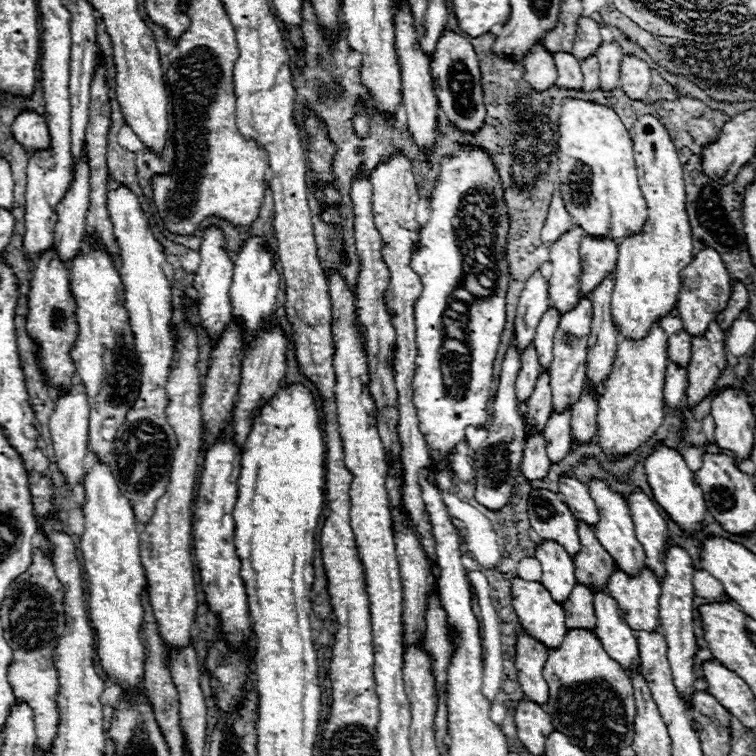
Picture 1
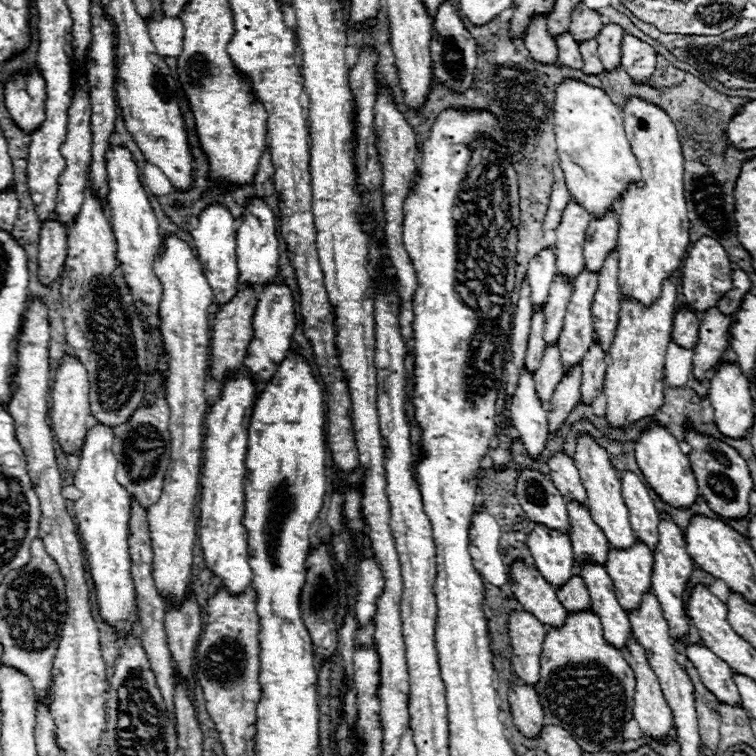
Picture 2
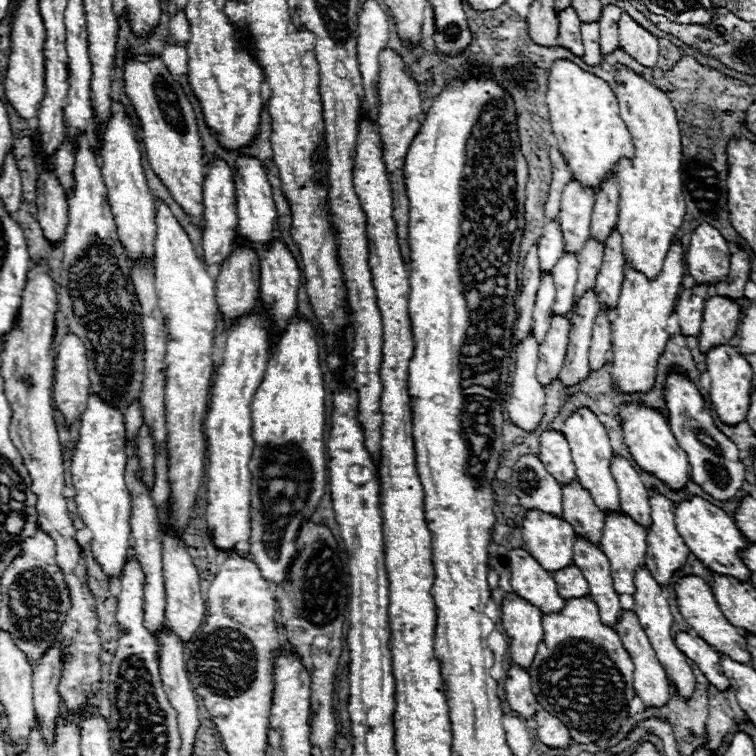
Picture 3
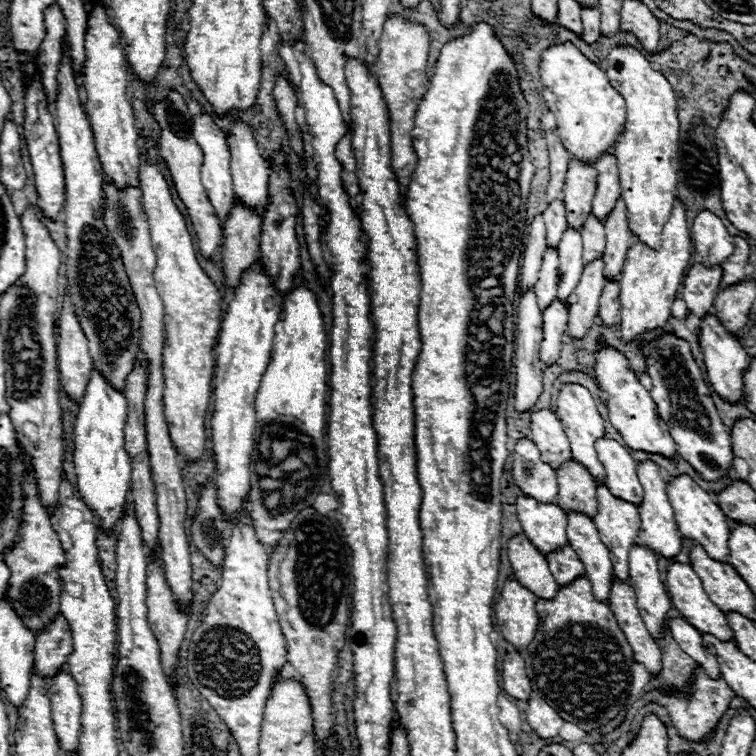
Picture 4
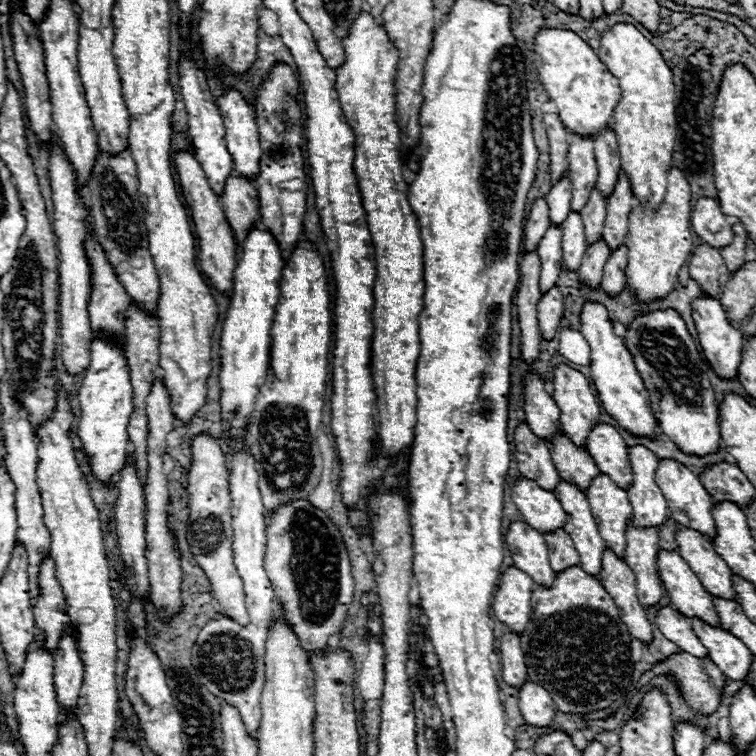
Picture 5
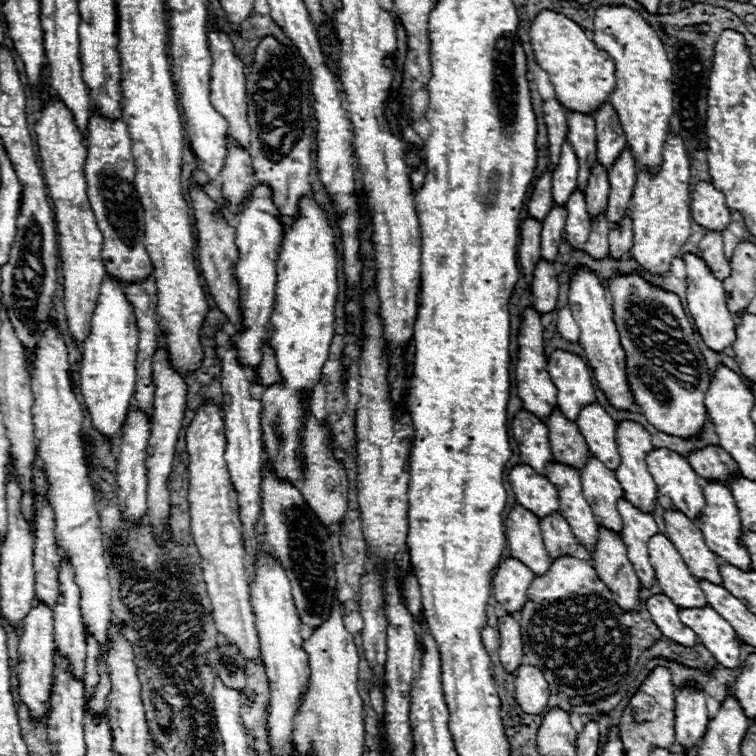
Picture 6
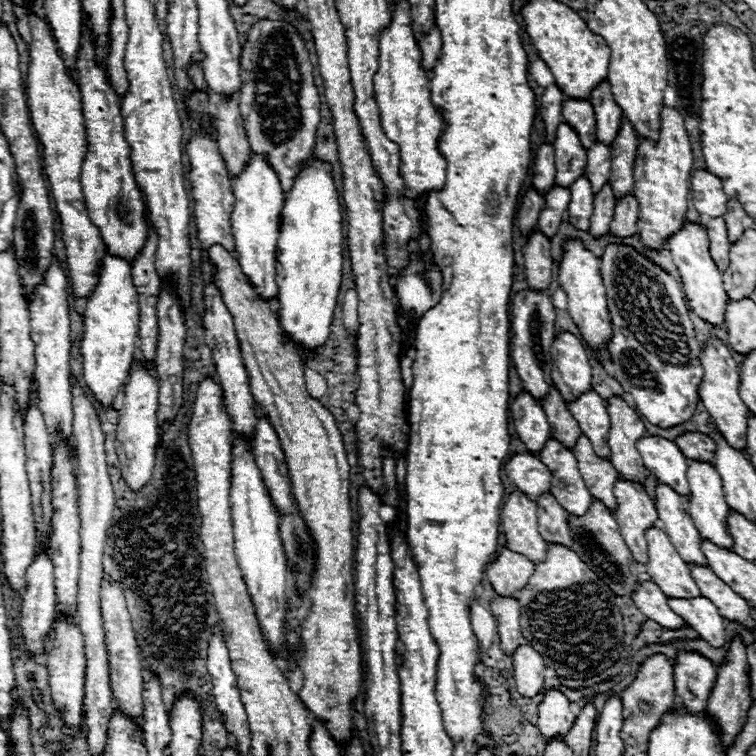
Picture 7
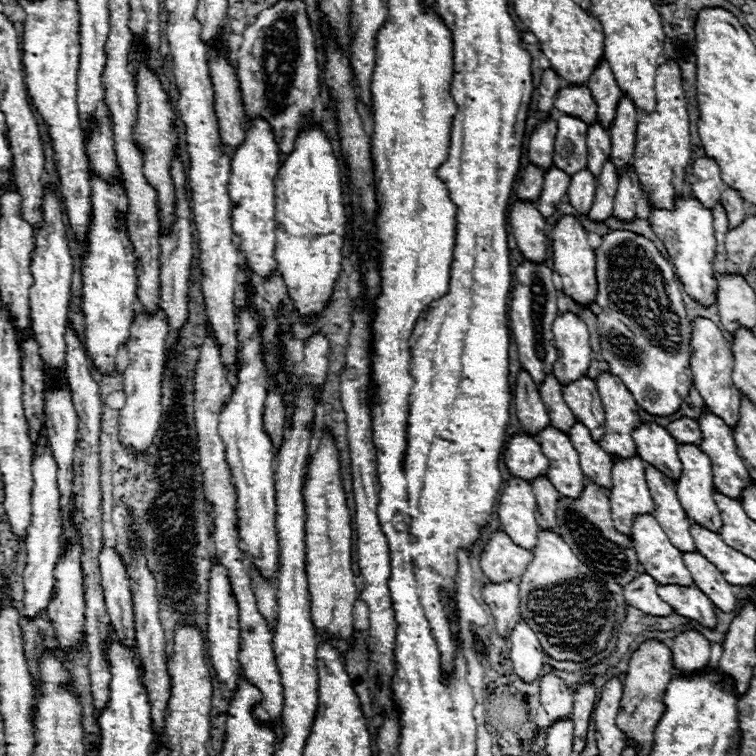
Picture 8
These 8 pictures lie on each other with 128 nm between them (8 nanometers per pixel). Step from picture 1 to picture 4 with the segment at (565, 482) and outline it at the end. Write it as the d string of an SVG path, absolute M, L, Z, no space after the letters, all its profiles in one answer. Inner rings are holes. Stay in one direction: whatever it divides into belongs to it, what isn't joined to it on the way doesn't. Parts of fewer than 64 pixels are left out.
M538 410L530 416L532 422L532 440L538 446L542 460L554 470L570 460L570 444L564 434L562 422L552 410Z

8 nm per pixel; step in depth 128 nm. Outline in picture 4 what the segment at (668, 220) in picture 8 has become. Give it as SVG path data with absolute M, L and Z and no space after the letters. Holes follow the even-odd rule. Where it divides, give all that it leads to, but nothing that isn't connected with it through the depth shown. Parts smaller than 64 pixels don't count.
M706 314L702 318L702 324L700 324L700 348L702 348L702 354L704 354L704 366L706 366L708 382L712 384L712 388L722 398L726 398L730 402L736 402L742 396L742 390L744 390L742 374L750 364L750 356L746 354L746 350L738 342L738 338L734 334L730 334L728 330L724 330L724 326L720 324L720 320L714 314Z

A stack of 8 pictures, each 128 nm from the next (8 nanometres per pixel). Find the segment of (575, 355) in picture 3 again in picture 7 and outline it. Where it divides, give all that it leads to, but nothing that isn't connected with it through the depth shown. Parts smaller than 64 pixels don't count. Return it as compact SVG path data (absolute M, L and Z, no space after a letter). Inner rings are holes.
M606 184L594 196L594 212L590 216L590 230L588 232L596 238L606 234L610 220L612 220L612 212L614 212L614 192L612 192L610 184Z

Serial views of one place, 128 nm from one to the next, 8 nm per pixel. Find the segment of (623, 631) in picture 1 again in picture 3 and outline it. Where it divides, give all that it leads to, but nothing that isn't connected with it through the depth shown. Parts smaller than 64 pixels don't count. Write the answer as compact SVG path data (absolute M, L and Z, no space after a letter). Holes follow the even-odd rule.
M576 538L574 542L574 564L584 572L590 584L590 598L596 600L600 616L604 624L614 626L620 616L620 602L614 590L614 582L610 576L610 562L600 546L592 544L586 538Z

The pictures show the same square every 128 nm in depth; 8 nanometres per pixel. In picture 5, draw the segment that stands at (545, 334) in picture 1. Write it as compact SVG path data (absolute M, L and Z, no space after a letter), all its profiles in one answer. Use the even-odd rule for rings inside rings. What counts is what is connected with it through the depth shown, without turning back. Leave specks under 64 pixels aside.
M570 212L562 224L562 258L564 266L578 270L586 250L586 236L580 212Z

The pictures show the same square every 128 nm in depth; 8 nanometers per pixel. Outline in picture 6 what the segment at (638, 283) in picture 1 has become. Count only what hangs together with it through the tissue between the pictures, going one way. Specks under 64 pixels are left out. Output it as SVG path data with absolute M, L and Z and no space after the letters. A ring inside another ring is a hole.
M598 6L594 10L592 38L616 62L616 88L608 102L624 126L626 144L642 168L658 170L672 116L672 66L666 58L664 44L656 36L656 30L628 6Z

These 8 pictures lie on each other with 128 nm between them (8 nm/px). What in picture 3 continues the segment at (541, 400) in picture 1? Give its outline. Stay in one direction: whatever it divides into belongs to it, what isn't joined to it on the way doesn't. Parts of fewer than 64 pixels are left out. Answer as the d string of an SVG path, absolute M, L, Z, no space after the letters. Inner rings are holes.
M552 314L548 336L544 338L544 344L540 344L540 356L538 356L536 376L542 386L548 386L558 376L564 364L564 354L568 348L568 330L570 330L568 316Z

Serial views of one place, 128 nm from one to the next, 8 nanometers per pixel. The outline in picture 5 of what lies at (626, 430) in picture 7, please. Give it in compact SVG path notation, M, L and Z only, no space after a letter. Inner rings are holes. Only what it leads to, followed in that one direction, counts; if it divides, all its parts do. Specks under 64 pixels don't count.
M642 444L628 448L628 458L632 464L632 488L626 490L632 504L634 522L638 526L658 528L668 518L666 498L658 484L654 482L654 472L658 468L658 456Z

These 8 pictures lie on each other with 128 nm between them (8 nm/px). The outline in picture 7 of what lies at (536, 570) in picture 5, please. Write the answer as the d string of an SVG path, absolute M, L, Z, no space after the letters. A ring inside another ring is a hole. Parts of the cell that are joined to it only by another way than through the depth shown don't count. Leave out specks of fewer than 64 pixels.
M514 490L502 504L500 522L508 538L512 552L524 554L532 562L540 562L546 556L546 542L538 532L536 502L528 500L522 490Z

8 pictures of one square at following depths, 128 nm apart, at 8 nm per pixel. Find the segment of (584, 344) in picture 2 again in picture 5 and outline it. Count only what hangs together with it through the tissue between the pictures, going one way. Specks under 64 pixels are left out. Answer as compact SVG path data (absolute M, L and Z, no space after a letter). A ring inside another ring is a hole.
M594 188L590 192L588 204L582 208L582 222L584 222L584 232L586 232L586 244L592 244L592 242L596 242L602 236L604 218L606 218L606 198Z

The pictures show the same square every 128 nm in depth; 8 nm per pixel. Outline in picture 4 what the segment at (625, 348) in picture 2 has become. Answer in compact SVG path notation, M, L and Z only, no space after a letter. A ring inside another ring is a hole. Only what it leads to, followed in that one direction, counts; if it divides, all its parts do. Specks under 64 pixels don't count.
M680 200L674 202L674 210L670 220L666 222L660 248L648 248L640 240L634 240L632 248L628 250L624 270L620 274L620 326L622 326L622 340L634 340L638 334L652 332L662 328L670 316L670 304L678 296L678 288L682 284L684 272L692 258L692 242L690 242L690 228L686 220L686 210Z

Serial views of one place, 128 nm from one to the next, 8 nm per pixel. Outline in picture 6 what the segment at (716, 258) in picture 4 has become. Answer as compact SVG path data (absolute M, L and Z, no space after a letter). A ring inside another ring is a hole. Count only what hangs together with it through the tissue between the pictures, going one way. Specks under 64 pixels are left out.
M698 182L692 188L692 218L706 230L724 230L730 224L724 194L710 182Z

